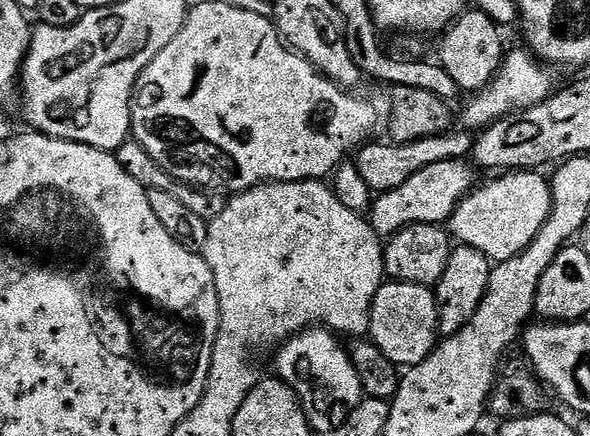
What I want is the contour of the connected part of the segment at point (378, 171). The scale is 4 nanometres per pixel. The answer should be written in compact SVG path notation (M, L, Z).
M448 132L446 135L428 139L426 141L408 141L394 143L377 143L371 141L364 144L355 155L355 166L371 192L380 194L387 193L395 187L401 186L409 176L415 175L423 167L431 163L462 160L472 154L472 134Z

